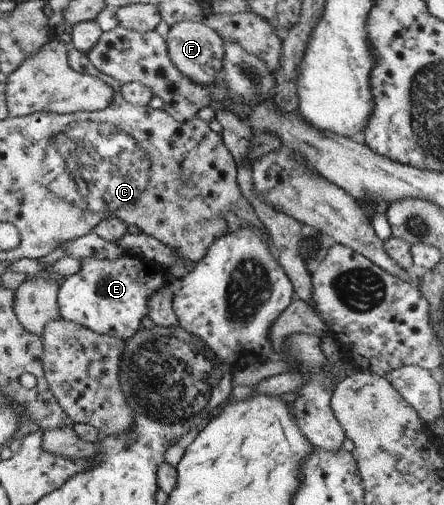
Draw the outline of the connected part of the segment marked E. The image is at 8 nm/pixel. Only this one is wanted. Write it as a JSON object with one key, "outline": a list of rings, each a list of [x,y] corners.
{"outline":[[[124,254],[116,260],[82,258],[76,274],[63,278],[59,284],[56,296],[59,318],[96,334],[125,340],[134,336],[140,320],[148,316],[148,298],[168,284],[164,268],[138,255]]]}

